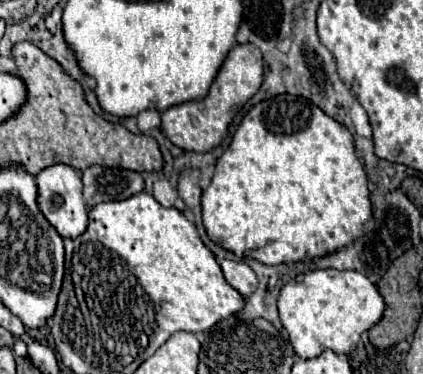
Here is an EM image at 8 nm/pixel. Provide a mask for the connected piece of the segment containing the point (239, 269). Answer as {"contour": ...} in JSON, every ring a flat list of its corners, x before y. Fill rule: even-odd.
{"contour":[[224,259,220,263,222,271,224,271,224,277,226,281,238,289,244,297,250,297,256,287,258,287,258,279,256,279,256,273,242,261,230,261,230,259]]}

